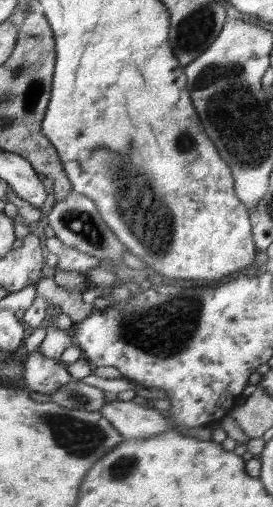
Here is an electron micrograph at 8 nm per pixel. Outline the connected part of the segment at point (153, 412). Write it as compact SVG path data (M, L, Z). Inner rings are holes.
M116 398L107 400L99 412L111 421L111 425L124 438L145 440L155 434L173 430L171 423L164 418L161 411L156 408L149 409L144 403L139 404L135 400L121 401Z

